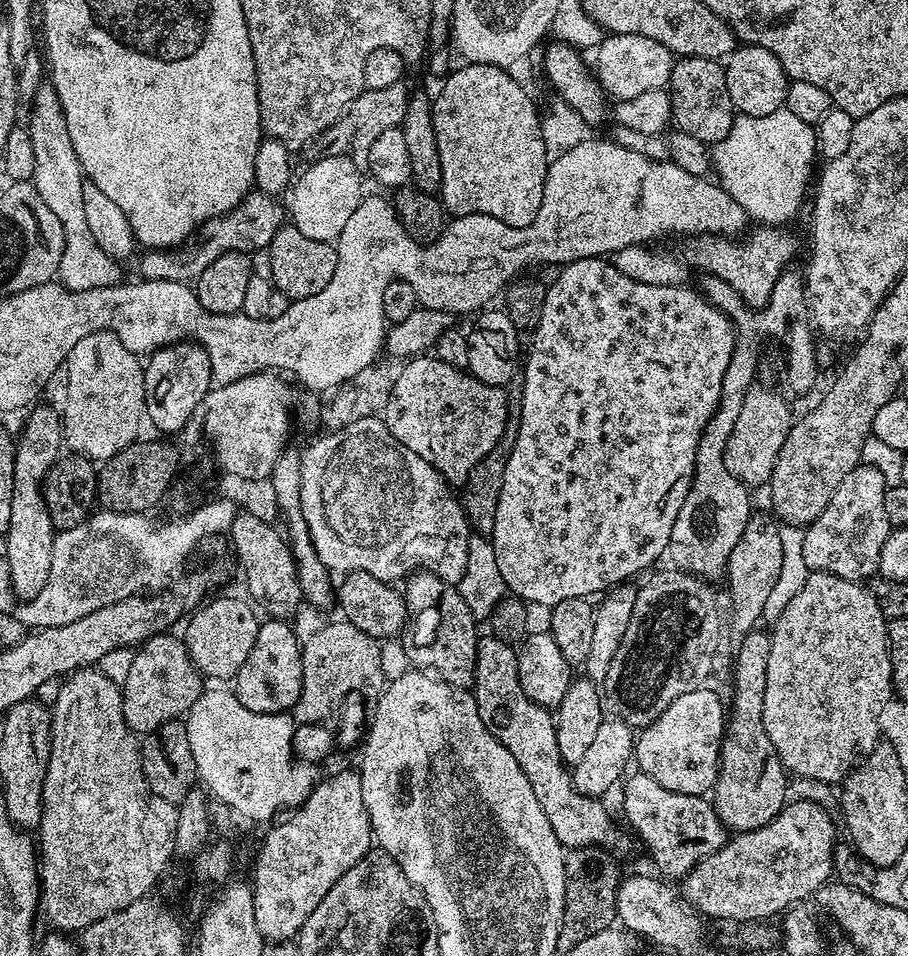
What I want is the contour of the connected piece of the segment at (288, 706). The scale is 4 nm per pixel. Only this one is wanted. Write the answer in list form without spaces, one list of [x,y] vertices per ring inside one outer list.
[[[268,618],[264,620],[258,630],[258,638],[254,642],[254,650],[250,650],[250,658],[242,662],[242,666],[236,671],[234,677],[234,693],[246,706],[247,710],[256,711],[260,715],[274,715],[276,713],[287,713],[295,709],[300,697],[300,687],[302,686],[302,658],[300,649],[302,647],[301,637],[296,637],[296,632],[288,624],[283,624],[283,619]]]

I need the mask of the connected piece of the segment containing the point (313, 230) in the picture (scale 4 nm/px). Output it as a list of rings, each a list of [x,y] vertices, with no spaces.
[[[349,155],[322,156],[301,177],[297,177],[290,195],[290,218],[292,223],[306,238],[315,241],[335,241],[346,226],[347,219],[360,204],[364,196],[360,172]]]

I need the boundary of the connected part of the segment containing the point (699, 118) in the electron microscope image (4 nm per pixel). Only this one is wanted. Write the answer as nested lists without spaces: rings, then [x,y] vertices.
[[[682,56],[672,65],[666,89],[672,97],[672,120],[679,131],[698,138],[706,146],[717,144],[726,134],[734,119],[730,90],[726,90],[725,65],[718,60],[701,56]]]

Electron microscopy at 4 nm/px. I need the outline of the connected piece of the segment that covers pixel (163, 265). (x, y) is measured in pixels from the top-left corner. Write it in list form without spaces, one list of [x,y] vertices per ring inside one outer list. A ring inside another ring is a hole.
[[[253,190],[245,196],[243,202],[234,206],[234,210],[225,212],[222,216],[215,216],[199,225],[191,242],[167,250],[148,250],[140,260],[139,275],[145,280],[179,280],[181,282],[194,282],[222,254],[227,252],[263,253],[269,242],[278,234],[278,230],[285,223],[286,212],[280,209],[275,195]]]

